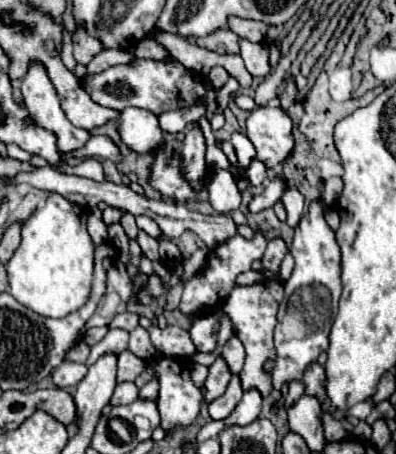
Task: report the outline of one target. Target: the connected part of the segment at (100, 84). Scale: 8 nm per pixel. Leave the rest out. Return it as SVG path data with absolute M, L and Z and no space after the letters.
M139 58L137 62L113 66L101 74L87 74L83 78L83 88L87 90L91 100L95 100L101 106L117 108L117 110L137 106L157 116L161 112L169 112L175 108L189 108L195 104L195 100L201 100L205 96L205 86L201 76L193 70L185 70L185 66L181 66L175 58L167 62Z

